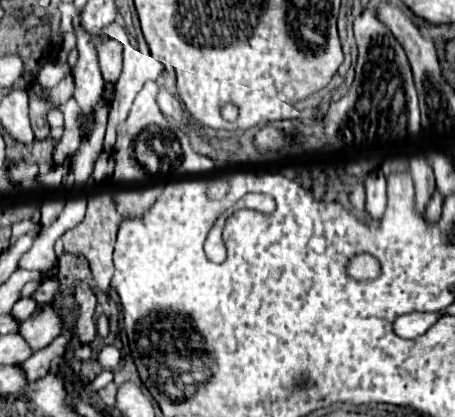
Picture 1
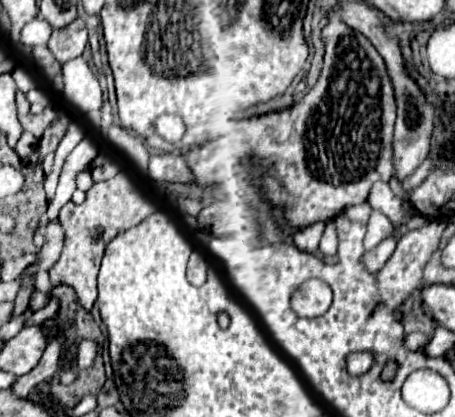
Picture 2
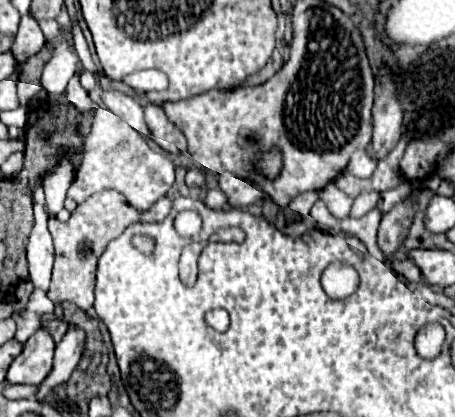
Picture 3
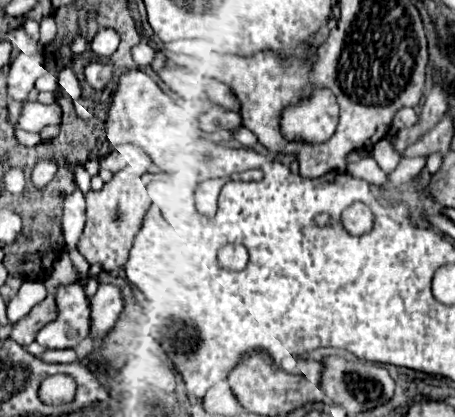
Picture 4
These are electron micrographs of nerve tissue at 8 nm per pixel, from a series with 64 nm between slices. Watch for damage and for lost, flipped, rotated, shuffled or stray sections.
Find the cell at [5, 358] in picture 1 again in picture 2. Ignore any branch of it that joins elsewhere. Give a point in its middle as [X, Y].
[1, 380]

